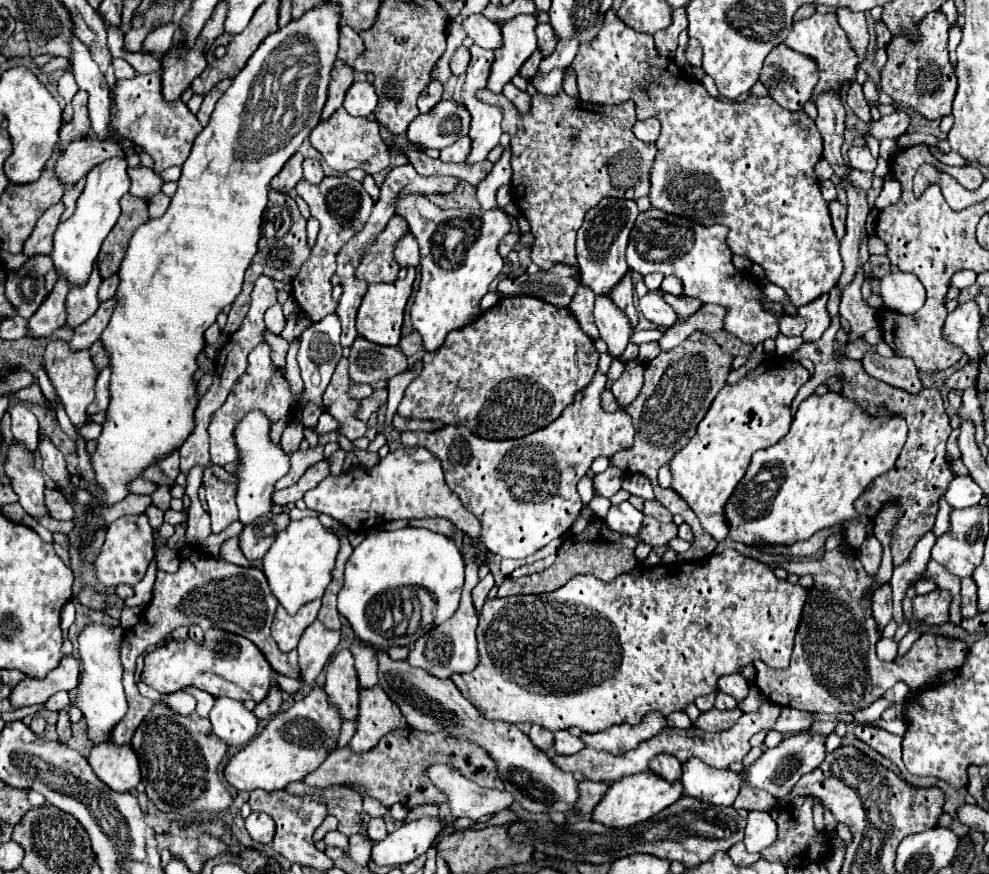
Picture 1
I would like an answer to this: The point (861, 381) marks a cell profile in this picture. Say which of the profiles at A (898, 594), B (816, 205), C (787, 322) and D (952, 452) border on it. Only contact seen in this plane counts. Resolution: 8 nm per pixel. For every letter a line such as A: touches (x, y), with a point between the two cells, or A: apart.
A: touches (913, 548)
B: apart
C: apart
D: touches (945, 446)

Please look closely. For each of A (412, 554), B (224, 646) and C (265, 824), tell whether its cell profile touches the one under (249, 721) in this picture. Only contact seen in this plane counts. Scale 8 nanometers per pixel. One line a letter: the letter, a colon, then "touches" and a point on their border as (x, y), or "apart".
A: apart
B: touches (231, 697)
C: apart

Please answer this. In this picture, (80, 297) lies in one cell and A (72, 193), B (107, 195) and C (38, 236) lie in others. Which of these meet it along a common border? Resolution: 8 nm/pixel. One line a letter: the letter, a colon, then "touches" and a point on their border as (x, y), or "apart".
A: apart
B: touches (87, 278)
C: apart

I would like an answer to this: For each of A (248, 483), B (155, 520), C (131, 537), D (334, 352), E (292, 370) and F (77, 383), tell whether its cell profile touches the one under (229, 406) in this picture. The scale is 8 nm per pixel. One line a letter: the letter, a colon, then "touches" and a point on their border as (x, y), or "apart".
A: touches (240, 423)
B: apart
C: apart
D: touches (297, 405)
E: touches (289, 382)
F: apart

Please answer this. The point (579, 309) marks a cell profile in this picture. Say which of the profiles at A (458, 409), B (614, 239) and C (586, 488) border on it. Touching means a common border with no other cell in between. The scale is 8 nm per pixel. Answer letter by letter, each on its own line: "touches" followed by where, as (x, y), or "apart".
A: touches (580, 325)
B: touches (590, 288)
C: apart

